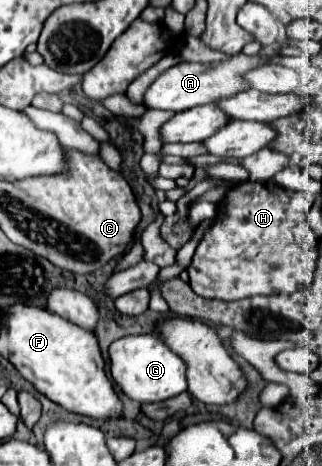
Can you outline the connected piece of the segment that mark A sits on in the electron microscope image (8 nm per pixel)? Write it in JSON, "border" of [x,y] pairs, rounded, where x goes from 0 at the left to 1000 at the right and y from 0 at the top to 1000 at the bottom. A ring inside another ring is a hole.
{"border":[[[739,114],[702,131],[683,135],[553,135],[528,148],[516,148],[491,170],[453,191],[447,200],[447,230],[453,234],[509,234],[509,238],[571,238],[609,225],[640,225],[652,217],[671,217],[683,208],[720,208],[764,191],[764,178],[752,161],[776,152],[783,144],[801,144],[820,135],[807,122],[770,122],[758,114]]]}

